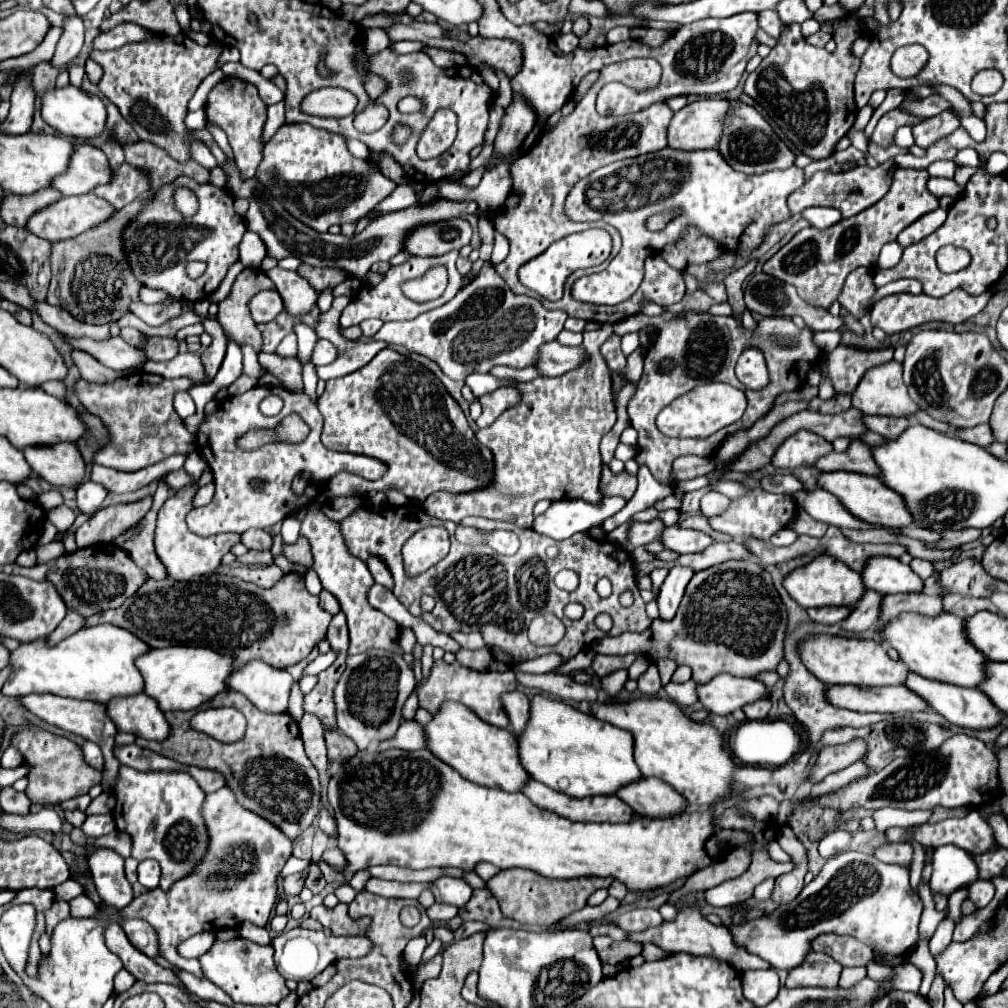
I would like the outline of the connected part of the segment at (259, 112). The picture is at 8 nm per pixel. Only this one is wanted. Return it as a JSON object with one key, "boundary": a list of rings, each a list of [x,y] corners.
{"boundary":[[[224,78],[222,82],[218,82],[210,90],[204,108],[206,108],[208,122],[220,126],[226,132],[242,178],[244,176],[252,178],[256,174],[256,166],[262,160],[260,134],[262,134],[262,128],[264,128],[264,122],[266,122],[266,104],[260,100],[256,86],[250,84],[250,82],[244,82],[240,78]]]}

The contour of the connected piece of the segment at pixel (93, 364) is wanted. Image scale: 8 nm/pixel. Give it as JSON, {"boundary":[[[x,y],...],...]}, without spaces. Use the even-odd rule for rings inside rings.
{"boundary":[[[72,350],[72,360],[78,366],[80,376],[88,382],[112,382],[112,380],[124,378],[124,376],[130,376],[128,370],[124,370],[124,374],[120,374],[116,370],[108,370],[98,360],[94,360],[92,356],[88,356],[86,352],[80,352],[80,350]]]}

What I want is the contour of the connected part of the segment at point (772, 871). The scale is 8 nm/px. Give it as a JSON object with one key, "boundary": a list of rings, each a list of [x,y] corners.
{"boundary":[[[390,748],[390,750],[384,750],[384,752],[374,752],[374,750],[360,750],[356,758],[348,758],[348,762],[344,762],[344,766],[334,766],[332,770],[332,778],[330,778],[330,784],[328,784],[328,804],[334,808],[334,818],[336,818],[336,824],[338,824],[338,832],[340,832],[340,838],[338,838],[338,848],[342,850],[344,858],[346,858],[346,868],[344,868],[344,876],[346,880],[350,880],[350,876],[358,870],[364,870],[368,866],[376,866],[376,864],[394,864],[394,866],[402,866],[402,868],[412,868],[412,870],[424,870],[424,868],[446,868],[446,866],[452,866],[452,868],[460,868],[464,872],[472,872],[474,866],[478,862],[490,862],[498,868],[528,868],[528,870],[534,870],[546,878],[578,878],[578,876],[612,876],[620,882],[624,882],[630,890],[634,892],[646,892],[646,890],[654,890],[654,888],[660,888],[660,886],[666,886],[666,884],[672,884],[676,878],[680,876],[688,876],[688,874],[694,874],[698,872],[700,868],[708,866],[710,862],[716,862],[716,858],[720,858],[720,842],[728,842],[730,848],[736,848],[736,846],[744,846],[746,842],[750,842],[754,836],[752,836],[752,830],[756,826],[764,826],[764,832],[756,834],[756,846],[754,846],[754,856],[752,856],[752,864],[750,868],[738,876],[738,878],[732,878],[712,890],[706,890],[706,900],[712,904],[712,906],[734,906],[738,902],[744,902],[752,896],[754,892],[754,886],[758,882],[762,882],[764,878],[768,876],[774,876],[778,878],[780,874],[784,872],[792,872],[796,868],[794,862],[786,862],[786,864],[778,864],[778,862],[772,862],[764,850],[764,846],[776,838],[776,828],[770,824],[770,822],[762,822],[758,824],[756,820],[752,820],[750,816],[738,812],[736,808],[728,808],[724,812],[724,816],[714,816],[712,810],[704,808],[704,810],[688,810],[676,818],[666,818],[666,820],[630,820],[630,822],[622,822],[622,824],[606,824],[606,822],[572,822],[568,818],[562,818],[550,810],[542,810],[538,806],[534,806],[524,794],[520,792],[504,792],[504,790],[494,790],[494,788],[486,788],[486,786],[478,786],[466,778],[462,778],[454,768],[450,768],[448,764],[444,764],[442,760],[438,760],[432,752],[428,750],[416,750],[416,752],[406,752],[406,750],[396,750],[396,748]]]}

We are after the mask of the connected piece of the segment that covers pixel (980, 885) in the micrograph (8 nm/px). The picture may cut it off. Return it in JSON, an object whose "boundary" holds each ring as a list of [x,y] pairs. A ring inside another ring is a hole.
{"boundary":[[[976,880],[968,888],[968,898],[974,902],[976,908],[984,908],[994,898],[994,884],[988,880]]]}

